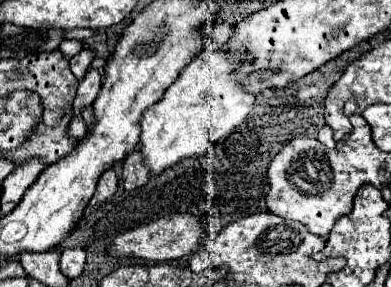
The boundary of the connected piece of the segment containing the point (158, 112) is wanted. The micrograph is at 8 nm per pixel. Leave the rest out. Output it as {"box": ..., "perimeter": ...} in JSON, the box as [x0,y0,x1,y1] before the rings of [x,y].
{"box":[140,48,254,174],"perimeter":[[[204,48],[180,72],[176,82],[164,92],[164,98],[144,112],[140,152],[152,174],[160,174],[184,158],[202,156],[216,140],[232,134],[250,116],[254,94],[248,94],[232,76],[244,62],[252,62],[244,48]]]}

